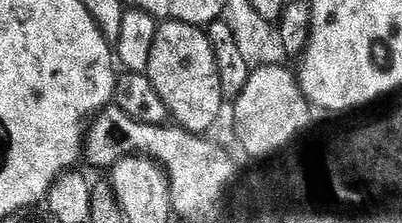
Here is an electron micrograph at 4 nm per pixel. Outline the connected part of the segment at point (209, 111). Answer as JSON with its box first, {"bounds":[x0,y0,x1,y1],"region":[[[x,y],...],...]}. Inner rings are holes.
{"bounds":[144,22,224,135],"region":[[[159,22],[156,41],[152,41],[152,57],[148,57],[148,69],[144,74],[152,81],[156,93],[160,93],[160,101],[164,101],[170,119],[184,130],[193,135],[202,135],[209,132],[206,130],[221,117],[224,96],[220,89],[220,73],[216,69],[210,39],[202,27],[193,27],[191,23]]]}

